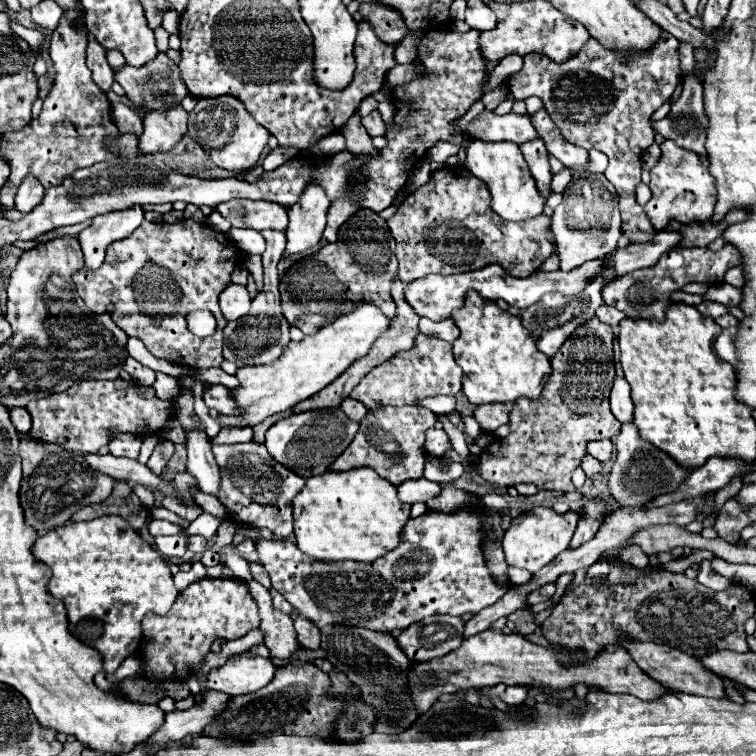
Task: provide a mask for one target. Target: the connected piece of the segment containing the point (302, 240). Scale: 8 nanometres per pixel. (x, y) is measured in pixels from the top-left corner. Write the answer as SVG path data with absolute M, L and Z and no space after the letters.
M310 184L302 200L288 208L290 224L286 228L286 250L282 258L314 248L322 240L330 200L316 184Z

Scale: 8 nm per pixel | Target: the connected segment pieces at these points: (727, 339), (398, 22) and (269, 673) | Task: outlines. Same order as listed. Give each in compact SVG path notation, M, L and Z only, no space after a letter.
M724 328L722 334L716 340L716 352L718 352L718 356L722 356L724 360L728 360L732 366L738 364L736 352L734 352L734 342L732 342L734 340L734 332L736 332L736 328Z
M360 4L358 12L362 14L362 20L372 26L372 30L380 36L382 42L396 46L402 42L402 38L408 34L408 28L396 12L390 12L390 8L382 8L382 4Z
M242 652L240 656L228 660L224 666L212 670L204 680L204 688L226 692L230 696L250 694L264 688L272 680L274 672L276 668L268 658Z

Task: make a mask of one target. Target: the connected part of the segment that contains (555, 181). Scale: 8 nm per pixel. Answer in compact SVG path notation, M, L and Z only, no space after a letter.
M564 168L560 174L556 174L552 178L552 192L564 192L566 186L568 186L568 182L570 182L570 178L572 178L572 174L570 174L568 168Z

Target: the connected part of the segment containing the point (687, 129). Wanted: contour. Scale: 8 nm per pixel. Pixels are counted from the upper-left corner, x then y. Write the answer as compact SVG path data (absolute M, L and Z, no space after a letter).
M690 74L683 83L682 96L672 104L670 114L665 118L651 122L656 134L662 138L674 140L682 148L690 148L706 156L706 116L704 116L703 84L694 74Z

